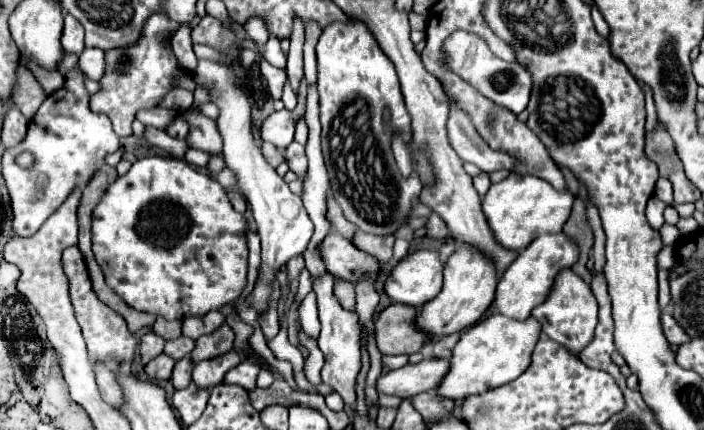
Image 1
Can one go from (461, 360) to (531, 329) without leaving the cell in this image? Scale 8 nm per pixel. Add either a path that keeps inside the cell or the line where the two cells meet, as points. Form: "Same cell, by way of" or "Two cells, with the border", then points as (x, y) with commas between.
Same cell, by way of (520, 344)

